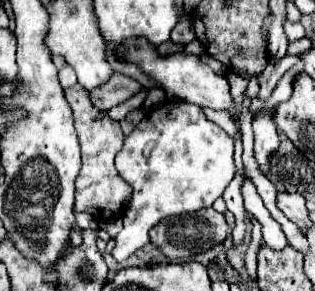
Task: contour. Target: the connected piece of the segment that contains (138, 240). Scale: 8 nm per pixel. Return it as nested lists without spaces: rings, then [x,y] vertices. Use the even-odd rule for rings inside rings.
[[[168,99],[158,107],[154,107],[150,113],[146,113],[146,117],[124,139],[124,145],[116,155],[116,169],[134,189],[130,209],[124,213],[124,227],[116,235],[116,245],[110,253],[116,261],[124,261],[134,251],[150,243],[148,231],[152,229],[152,225],[170,215],[196,213],[202,207],[210,207],[224,193],[224,189],[228,187],[228,183],[234,179],[236,173],[234,141],[228,137],[228,133],[222,127],[208,121],[198,105],[178,103]]]

